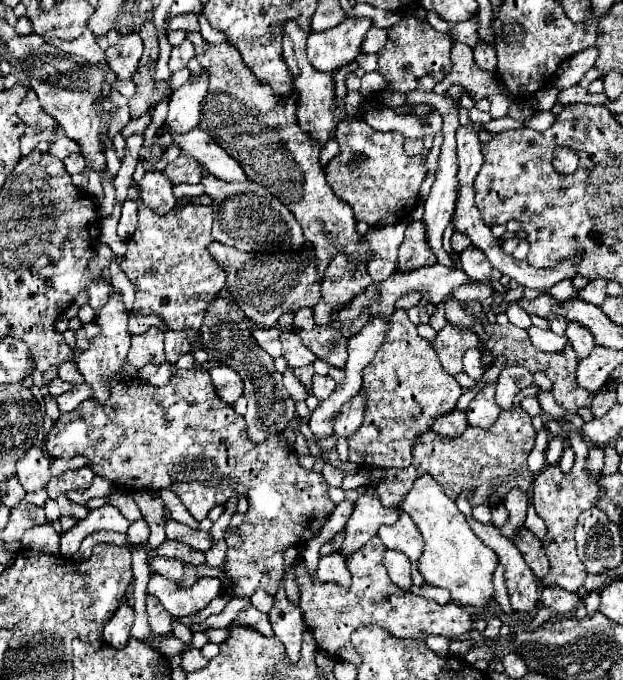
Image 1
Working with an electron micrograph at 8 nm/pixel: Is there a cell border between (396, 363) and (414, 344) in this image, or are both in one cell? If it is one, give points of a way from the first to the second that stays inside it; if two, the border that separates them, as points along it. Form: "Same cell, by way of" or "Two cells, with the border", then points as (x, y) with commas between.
Same cell, by way of (406, 356)

